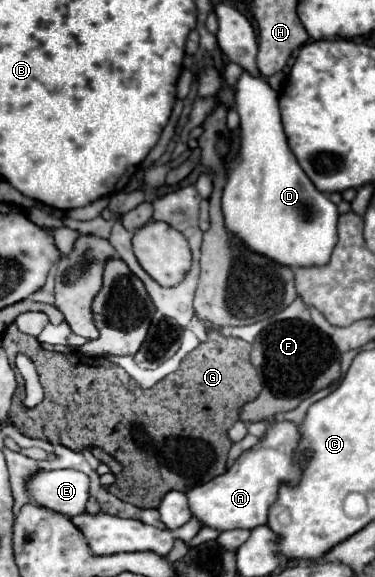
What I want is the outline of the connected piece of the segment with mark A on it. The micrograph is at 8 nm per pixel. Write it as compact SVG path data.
M289 420L271 422L263 438L251 450L243 452L225 474L201 486L195 486L193 490L187 492L193 516L197 516L205 526L217 530L231 530L231 528L253 530L257 526L267 524L269 508L277 500L279 486L283 484L297 486L313 454L309 448L299 450L301 438L303 438L301 430L295 422Z

